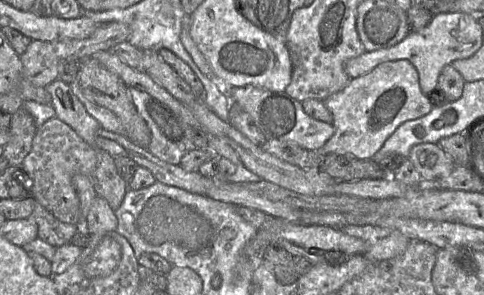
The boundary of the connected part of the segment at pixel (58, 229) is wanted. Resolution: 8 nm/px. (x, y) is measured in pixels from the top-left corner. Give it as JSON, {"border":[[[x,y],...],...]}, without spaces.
{"border":[[[36,201],[30,217],[38,226],[38,238],[54,247],[70,244],[78,232],[78,226],[57,220],[49,211]]]}

